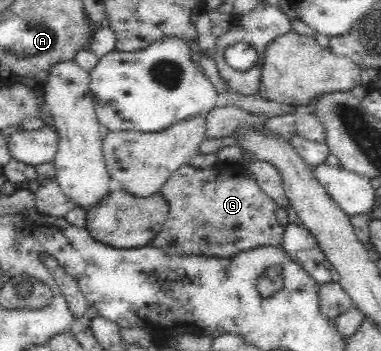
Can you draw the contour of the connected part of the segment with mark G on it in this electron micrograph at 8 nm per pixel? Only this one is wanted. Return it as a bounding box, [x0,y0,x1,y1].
[149,161,284,258]

